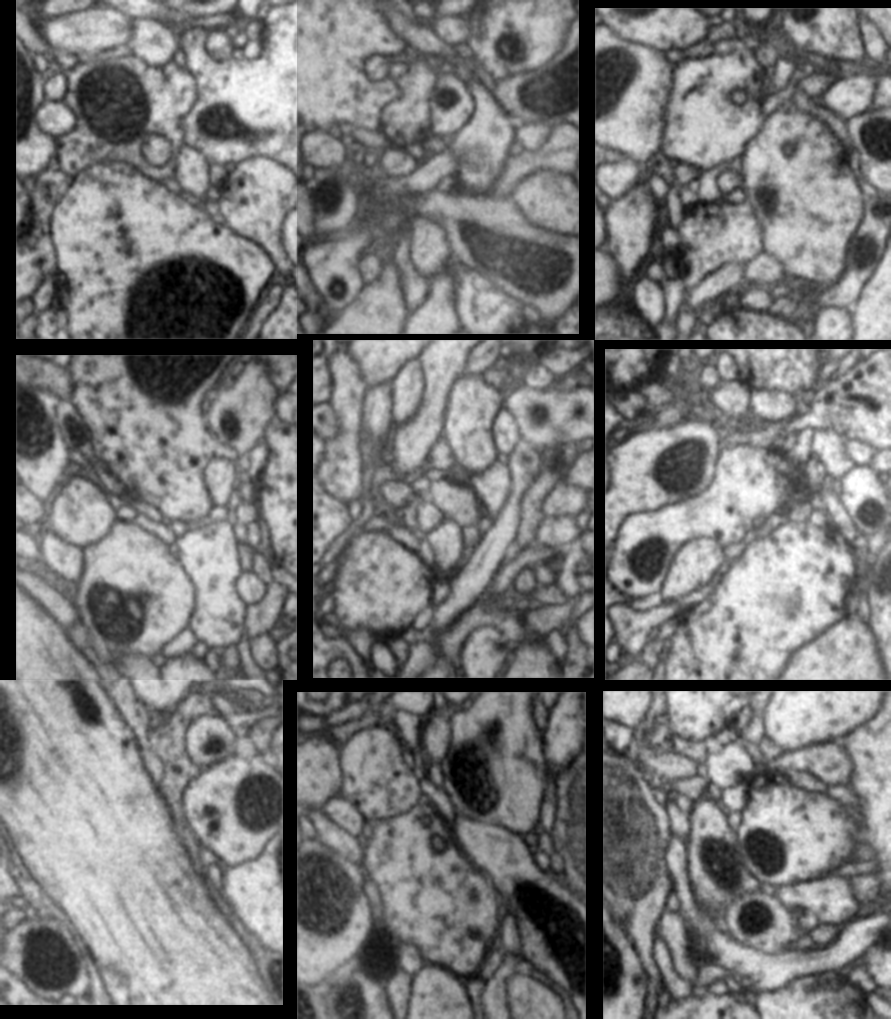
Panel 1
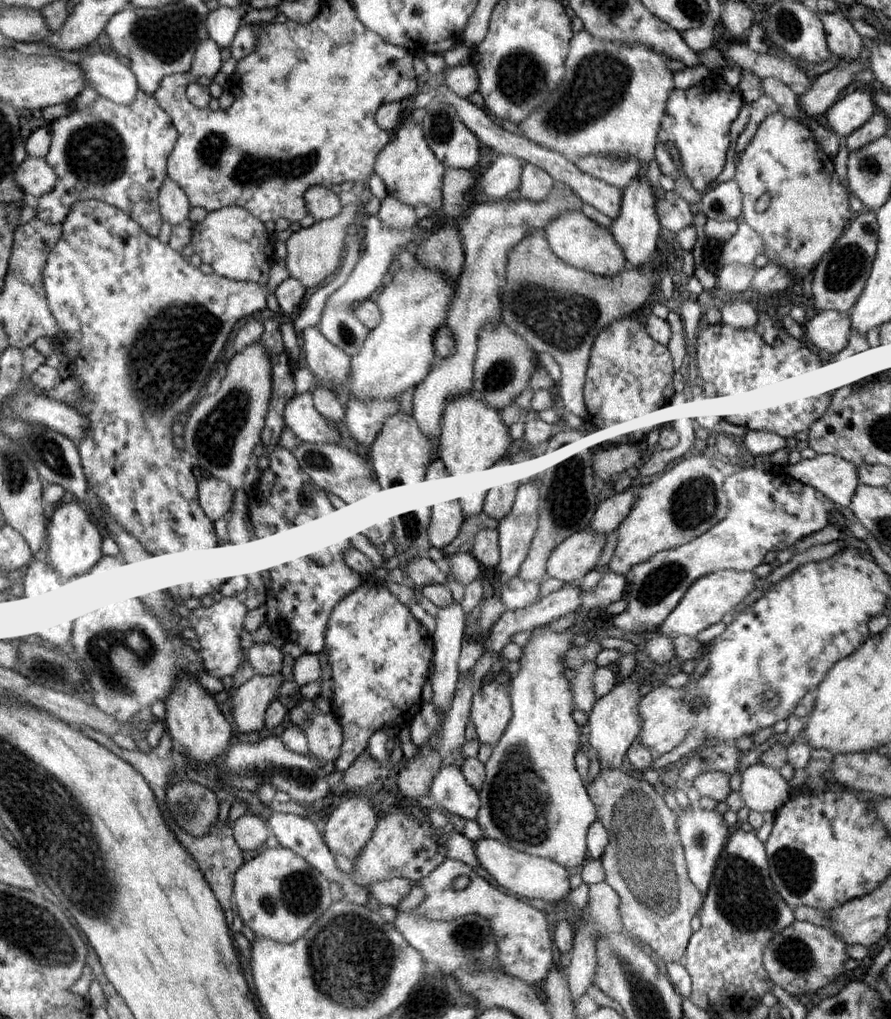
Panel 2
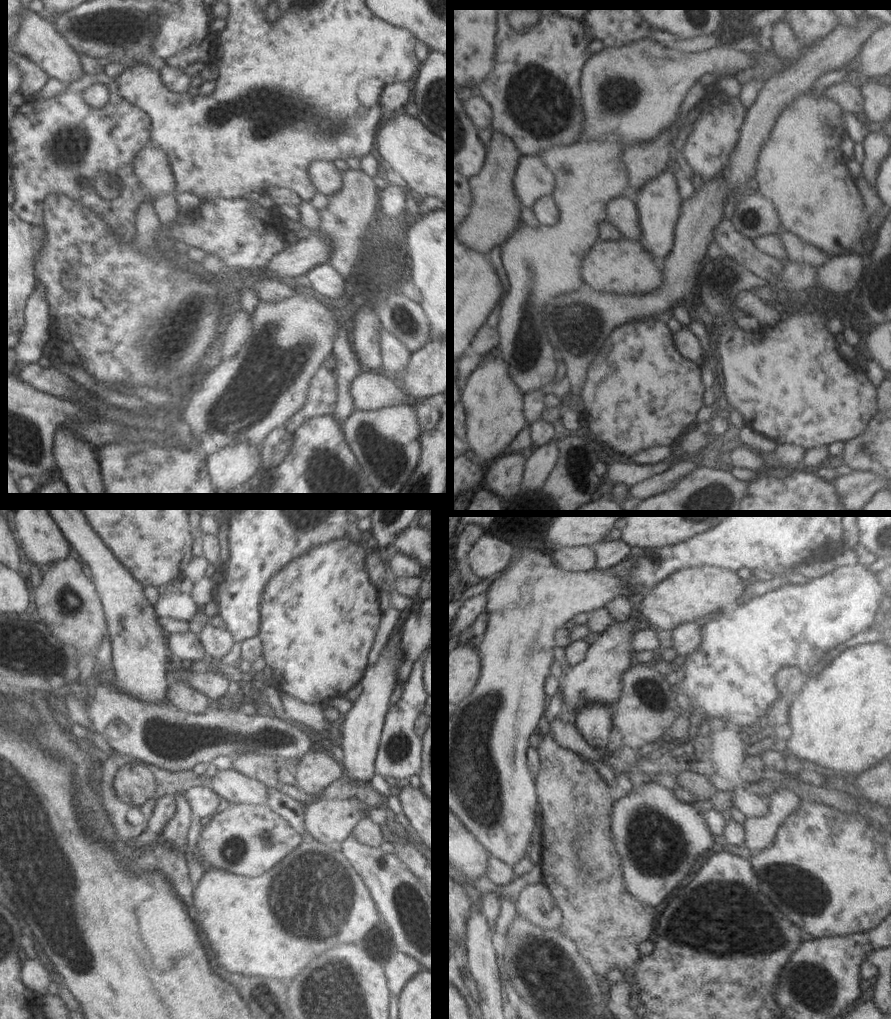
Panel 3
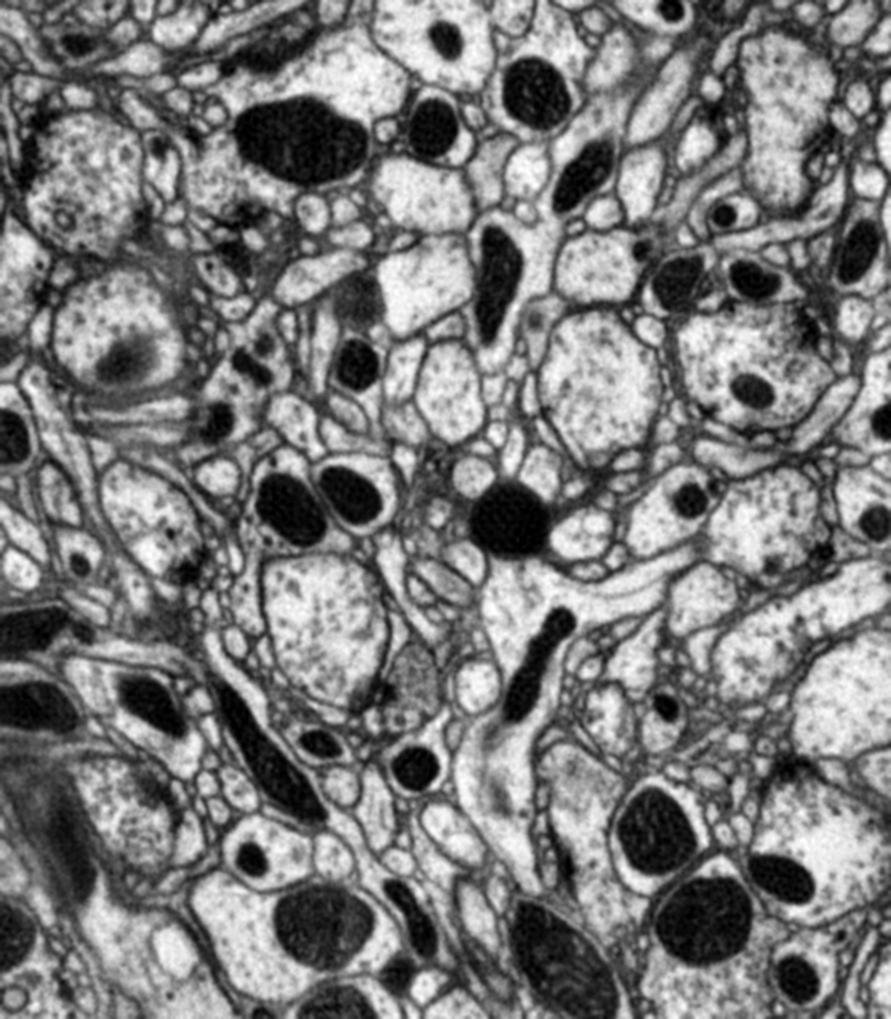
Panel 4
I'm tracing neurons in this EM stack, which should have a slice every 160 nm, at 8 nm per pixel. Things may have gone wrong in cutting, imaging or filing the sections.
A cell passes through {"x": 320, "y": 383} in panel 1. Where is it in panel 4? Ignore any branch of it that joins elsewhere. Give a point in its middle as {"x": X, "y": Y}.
{"x": 339, "y": 439}

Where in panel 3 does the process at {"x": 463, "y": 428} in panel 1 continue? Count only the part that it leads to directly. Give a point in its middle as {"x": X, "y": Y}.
{"x": 495, "y": 412}

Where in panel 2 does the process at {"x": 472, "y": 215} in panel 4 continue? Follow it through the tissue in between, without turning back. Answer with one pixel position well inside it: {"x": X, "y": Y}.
{"x": 411, "y": 173}

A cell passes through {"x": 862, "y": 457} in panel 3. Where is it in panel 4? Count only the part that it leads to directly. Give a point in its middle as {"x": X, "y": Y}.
{"x": 880, "y": 421}

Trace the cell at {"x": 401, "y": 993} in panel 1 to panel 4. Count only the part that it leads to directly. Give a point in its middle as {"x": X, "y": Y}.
{"x": 428, "y": 983}

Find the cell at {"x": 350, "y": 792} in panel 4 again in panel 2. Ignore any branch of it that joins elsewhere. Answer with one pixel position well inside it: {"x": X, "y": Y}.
{"x": 349, "y": 828}

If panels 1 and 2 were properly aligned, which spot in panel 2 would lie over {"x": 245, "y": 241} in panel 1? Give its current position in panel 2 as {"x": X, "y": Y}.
{"x": 225, "y": 282}

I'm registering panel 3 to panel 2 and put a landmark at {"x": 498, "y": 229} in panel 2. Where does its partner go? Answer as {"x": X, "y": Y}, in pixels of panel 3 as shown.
{"x": 514, "y": 241}

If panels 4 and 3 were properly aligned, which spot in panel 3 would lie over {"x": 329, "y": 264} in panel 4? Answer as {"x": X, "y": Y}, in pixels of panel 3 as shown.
{"x": 357, "y": 228}

